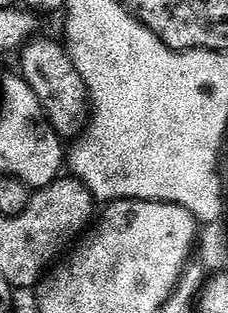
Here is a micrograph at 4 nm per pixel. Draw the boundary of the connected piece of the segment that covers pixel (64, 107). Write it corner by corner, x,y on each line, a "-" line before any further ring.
40,35
19,50
19,57
19,72
26,79
26,83
30,83
34,95
38,95
44,113
52,125
52,130
61,139
79,137
84,132
86,122
90,116
90,98
86,83
82,79
78,67
74,67
67,48
61,42
59,45
58,42
51,41
50,38

